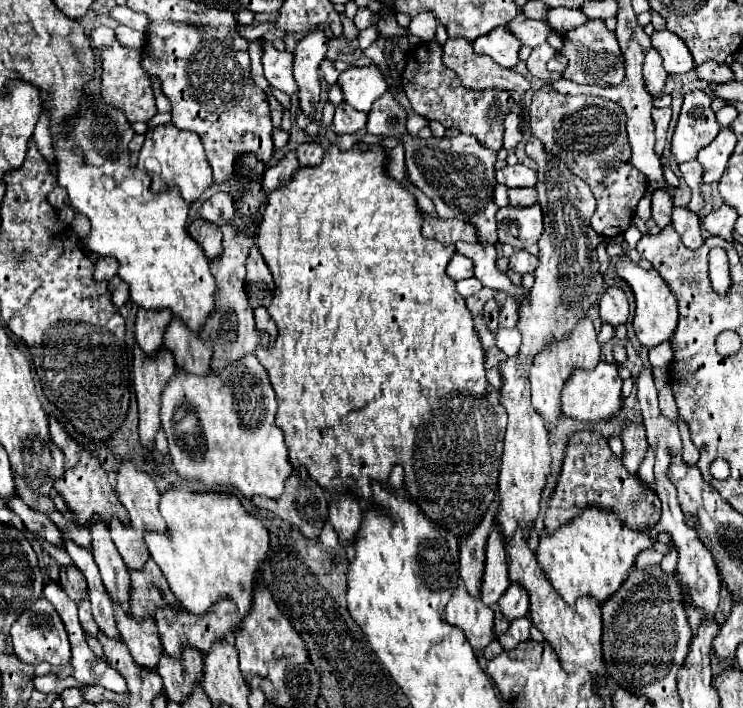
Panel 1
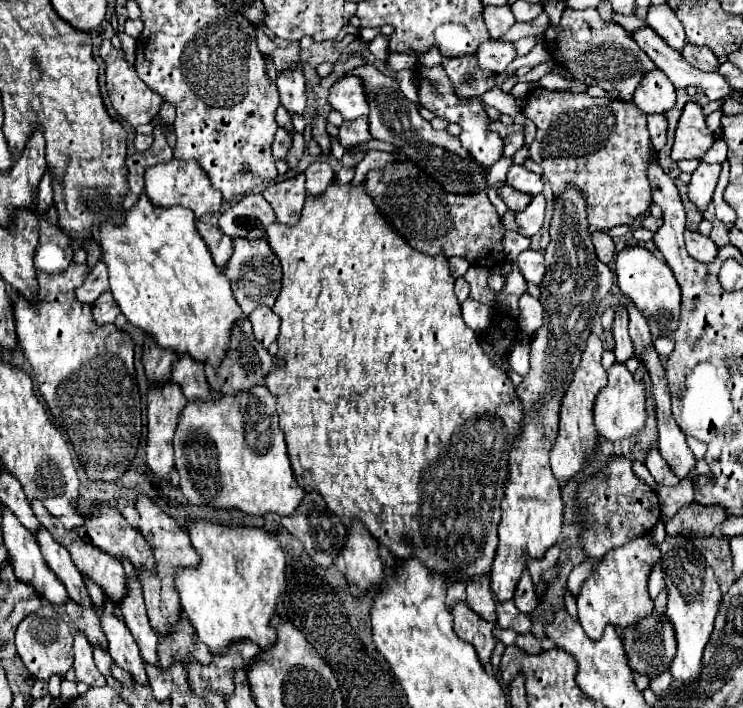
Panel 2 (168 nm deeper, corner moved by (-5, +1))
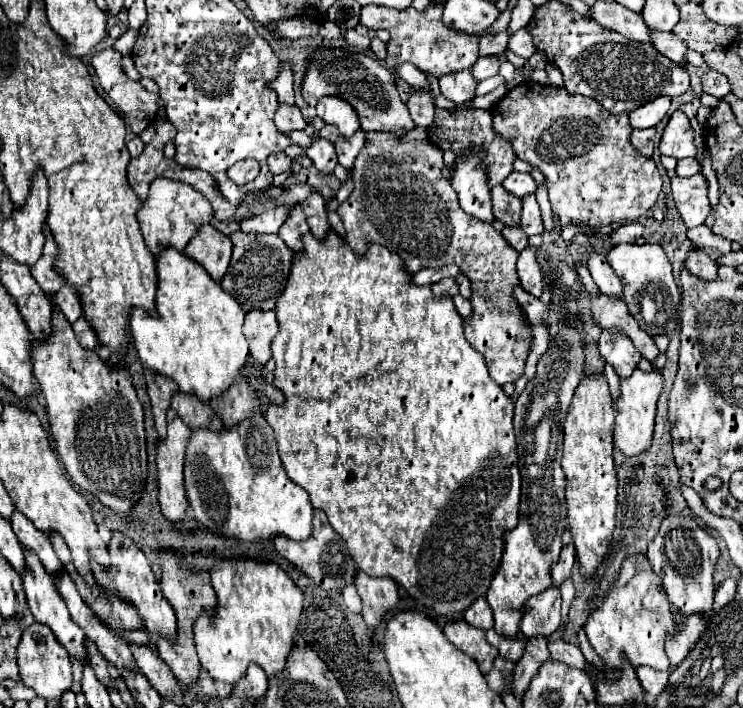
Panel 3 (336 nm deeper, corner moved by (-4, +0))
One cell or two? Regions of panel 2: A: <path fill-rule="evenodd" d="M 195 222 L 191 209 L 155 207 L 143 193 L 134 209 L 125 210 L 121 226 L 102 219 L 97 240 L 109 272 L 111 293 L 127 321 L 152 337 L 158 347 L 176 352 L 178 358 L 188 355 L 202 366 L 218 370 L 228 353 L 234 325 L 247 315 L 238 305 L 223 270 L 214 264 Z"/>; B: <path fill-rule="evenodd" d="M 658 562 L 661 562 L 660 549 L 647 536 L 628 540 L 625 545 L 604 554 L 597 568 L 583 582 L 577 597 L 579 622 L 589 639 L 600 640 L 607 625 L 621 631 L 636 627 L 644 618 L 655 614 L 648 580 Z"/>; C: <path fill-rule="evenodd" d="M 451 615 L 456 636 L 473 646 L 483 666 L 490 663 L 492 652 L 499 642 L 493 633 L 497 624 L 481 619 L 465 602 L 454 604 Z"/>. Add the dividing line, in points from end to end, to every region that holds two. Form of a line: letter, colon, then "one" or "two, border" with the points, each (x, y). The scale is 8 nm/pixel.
A: one
B: one
C: one

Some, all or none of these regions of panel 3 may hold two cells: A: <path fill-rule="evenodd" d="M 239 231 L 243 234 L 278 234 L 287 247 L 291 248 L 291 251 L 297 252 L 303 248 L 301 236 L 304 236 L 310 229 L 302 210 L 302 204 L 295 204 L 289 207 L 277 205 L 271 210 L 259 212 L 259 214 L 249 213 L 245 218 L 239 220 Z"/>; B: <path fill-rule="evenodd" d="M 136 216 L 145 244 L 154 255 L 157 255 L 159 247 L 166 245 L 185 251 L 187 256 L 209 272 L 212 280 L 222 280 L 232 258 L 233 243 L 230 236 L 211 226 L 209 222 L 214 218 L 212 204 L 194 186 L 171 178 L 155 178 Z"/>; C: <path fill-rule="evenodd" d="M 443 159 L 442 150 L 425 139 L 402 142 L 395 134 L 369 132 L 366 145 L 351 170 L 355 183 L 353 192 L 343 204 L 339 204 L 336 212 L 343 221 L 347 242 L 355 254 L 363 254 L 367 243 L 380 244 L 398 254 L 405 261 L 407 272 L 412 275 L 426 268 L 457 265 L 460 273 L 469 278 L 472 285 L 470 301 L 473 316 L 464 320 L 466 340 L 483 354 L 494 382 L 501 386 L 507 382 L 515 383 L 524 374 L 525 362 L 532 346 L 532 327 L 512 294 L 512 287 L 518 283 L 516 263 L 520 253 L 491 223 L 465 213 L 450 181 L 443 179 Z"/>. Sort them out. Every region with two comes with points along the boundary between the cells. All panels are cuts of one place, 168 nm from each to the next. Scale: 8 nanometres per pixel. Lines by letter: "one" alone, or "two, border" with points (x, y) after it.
A: two, border (288, 207), (287, 216), (278, 228), (278, 233)
B: two, border (208, 223), (204, 223), (188, 240), (183, 248), (184, 250)
C: one

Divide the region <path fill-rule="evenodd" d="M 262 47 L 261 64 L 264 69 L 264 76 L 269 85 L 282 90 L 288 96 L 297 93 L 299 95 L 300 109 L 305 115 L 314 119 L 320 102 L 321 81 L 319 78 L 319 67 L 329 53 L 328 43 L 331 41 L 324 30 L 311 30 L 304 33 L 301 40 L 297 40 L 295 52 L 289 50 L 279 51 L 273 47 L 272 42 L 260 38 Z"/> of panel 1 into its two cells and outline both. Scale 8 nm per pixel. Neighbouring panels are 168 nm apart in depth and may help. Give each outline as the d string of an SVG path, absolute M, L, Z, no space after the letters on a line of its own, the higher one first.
M311 30L297 40L293 53L292 74L297 83L300 109L314 119L320 102L319 67L329 53L331 40L324 30Z
M260 38L262 47L261 64L269 85L282 90L288 96L297 92L297 83L292 74L293 53L289 50L279 51L272 42Z

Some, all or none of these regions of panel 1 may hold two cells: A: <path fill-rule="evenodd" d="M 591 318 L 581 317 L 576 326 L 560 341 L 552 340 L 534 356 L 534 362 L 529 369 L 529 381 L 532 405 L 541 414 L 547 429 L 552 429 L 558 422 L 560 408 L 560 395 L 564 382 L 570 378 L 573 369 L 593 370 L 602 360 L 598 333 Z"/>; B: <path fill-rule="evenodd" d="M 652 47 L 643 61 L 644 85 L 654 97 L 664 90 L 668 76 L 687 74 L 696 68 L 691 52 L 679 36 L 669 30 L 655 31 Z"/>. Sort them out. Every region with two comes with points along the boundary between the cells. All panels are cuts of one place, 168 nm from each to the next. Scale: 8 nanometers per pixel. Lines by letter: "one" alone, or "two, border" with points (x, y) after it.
A: one
B: two, border (652, 47), (658, 51), (663, 69), (668, 75)

